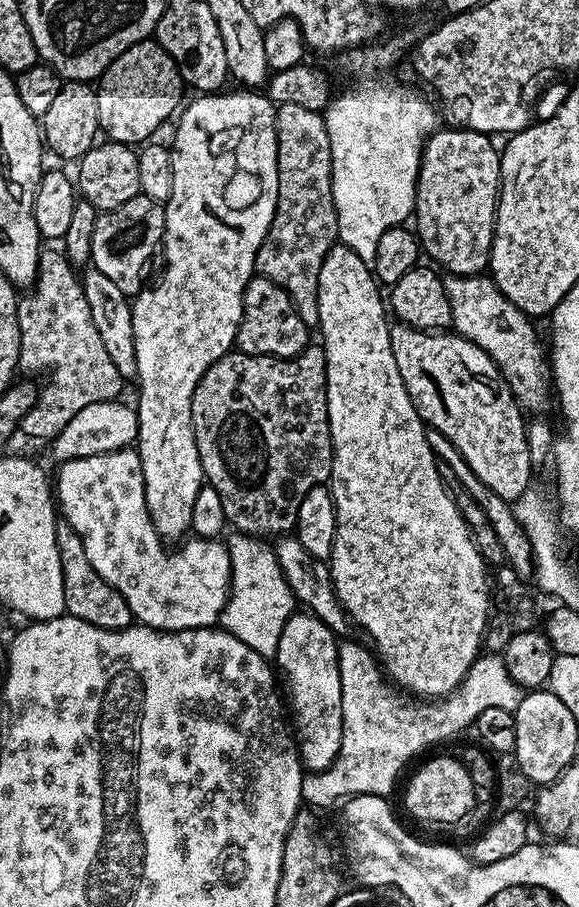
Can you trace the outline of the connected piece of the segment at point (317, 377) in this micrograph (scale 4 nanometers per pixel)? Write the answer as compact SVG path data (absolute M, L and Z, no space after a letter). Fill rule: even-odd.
M309 346L297 356L284 360L281 356L251 356L239 350L228 352L218 362L214 362L202 374L198 386L194 390L192 399L192 425L194 438L198 446L198 458L202 462L204 479L218 494L224 503L224 518L232 524L237 533L245 536L259 536L261 538L280 538L291 533L296 526L298 506L302 506L302 498L310 494L310 490L327 485L332 478L332 439L328 425L328 399L326 398L326 358L323 347Z

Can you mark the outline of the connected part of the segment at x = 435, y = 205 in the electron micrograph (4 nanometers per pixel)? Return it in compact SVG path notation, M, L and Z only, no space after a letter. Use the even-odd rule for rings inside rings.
M455 126L445 129L445 132L433 132L424 144L420 173L416 179L414 231L423 255L427 259L429 256L433 265L454 276L479 276L489 267L492 254L492 237L496 230L496 202L500 198L500 152L492 145L491 135L469 132L466 128Z

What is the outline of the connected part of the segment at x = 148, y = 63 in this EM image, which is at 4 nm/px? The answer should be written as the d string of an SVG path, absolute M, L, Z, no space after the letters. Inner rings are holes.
M145 42L130 46L105 70L98 81L96 97L100 132L117 144L140 146L151 141L155 137L152 135L168 119L173 119L181 103L180 88L182 89L180 71L159 44Z

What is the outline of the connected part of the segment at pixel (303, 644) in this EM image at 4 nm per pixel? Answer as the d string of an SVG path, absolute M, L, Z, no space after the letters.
M300 610L297 611L287 622L286 626L282 630L282 638L278 640L278 650L274 657L275 667L278 669L279 675L288 683L288 696L287 699L290 701L290 708L296 711L296 724L294 720L294 732L298 737L298 751L300 753L300 759L302 761L303 767L307 769L309 773L319 773L328 770L329 767L338 758L339 748L342 746L343 740L343 690L341 685L341 679L339 677L339 650L337 648L338 636L336 633L332 632L330 628L327 627L317 617L316 615L309 614L307 611Z

